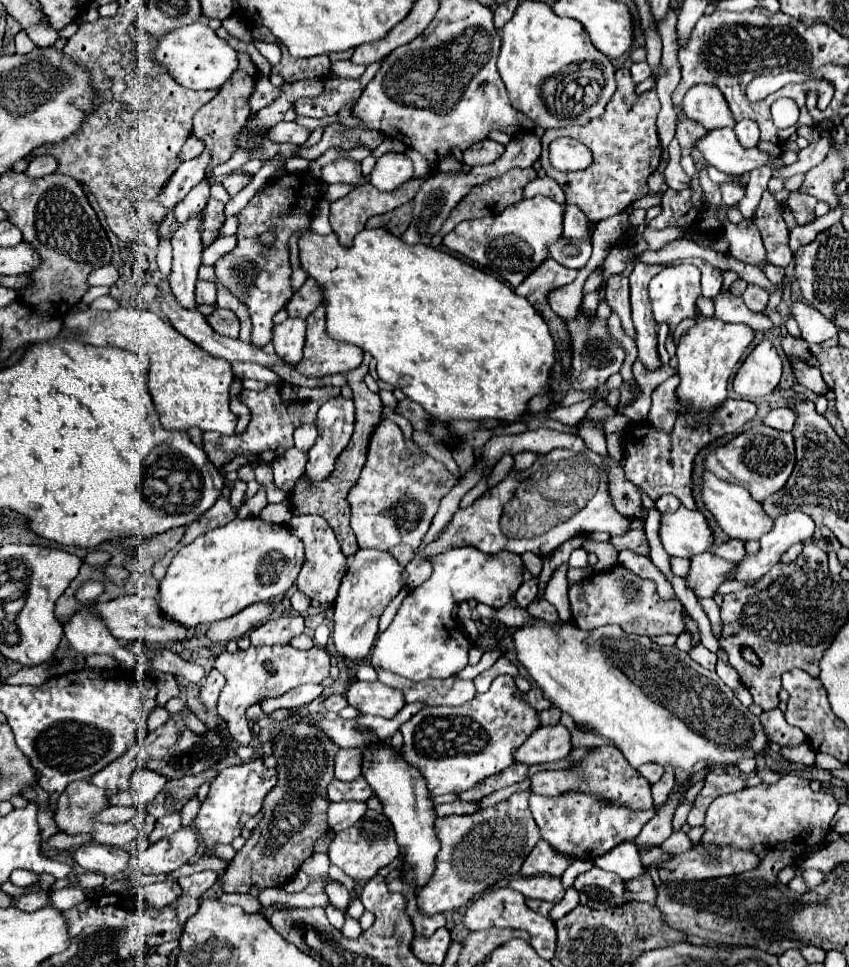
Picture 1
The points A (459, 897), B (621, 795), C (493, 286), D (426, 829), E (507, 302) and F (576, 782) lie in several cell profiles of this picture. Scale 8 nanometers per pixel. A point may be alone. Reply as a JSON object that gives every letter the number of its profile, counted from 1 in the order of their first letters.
{"A":1,"B":2,"C":3,"D":4,"E":3,"F":2}

